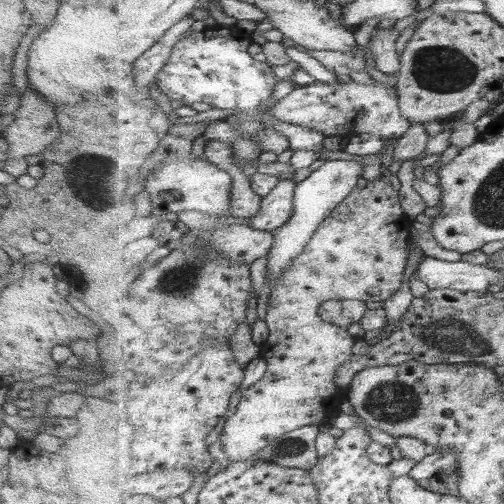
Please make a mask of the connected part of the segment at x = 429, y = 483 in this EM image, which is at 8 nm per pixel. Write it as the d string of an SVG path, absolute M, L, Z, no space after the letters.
M455 449L435 450L418 462L410 475L426 490L456 496L460 480L458 452Z

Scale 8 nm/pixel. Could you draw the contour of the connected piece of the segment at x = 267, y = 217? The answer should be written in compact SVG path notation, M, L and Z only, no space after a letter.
M283 179L261 203L261 210L250 216L248 225L257 230L278 230L286 225L294 213L294 192L296 182L292 179Z

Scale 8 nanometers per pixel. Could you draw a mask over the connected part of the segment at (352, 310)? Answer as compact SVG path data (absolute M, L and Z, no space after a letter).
M326 300L321 305L319 314L323 320L347 328L355 322L359 323L367 310L367 304L361 300Z

